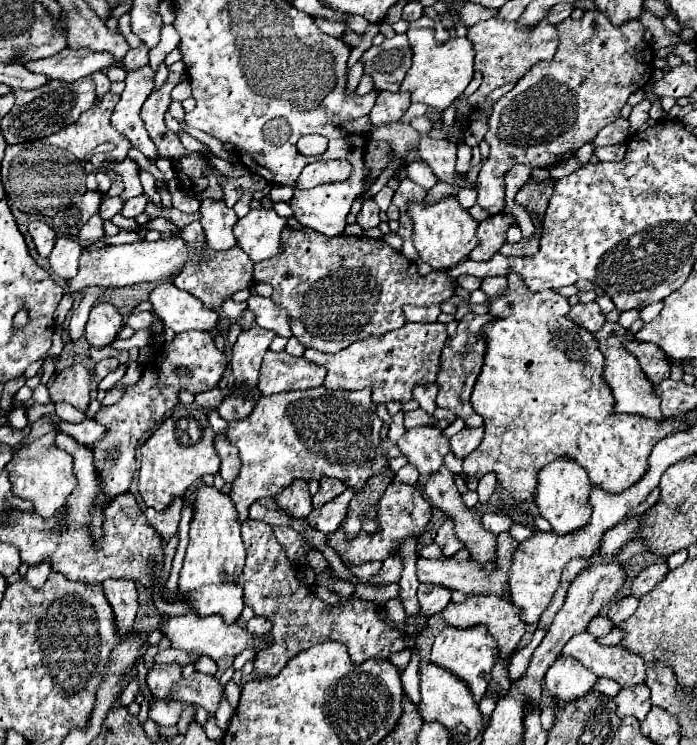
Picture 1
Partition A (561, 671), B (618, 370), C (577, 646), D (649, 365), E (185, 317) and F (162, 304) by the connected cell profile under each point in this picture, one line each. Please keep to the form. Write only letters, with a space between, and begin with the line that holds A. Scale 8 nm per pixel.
A
B
C
D
E F

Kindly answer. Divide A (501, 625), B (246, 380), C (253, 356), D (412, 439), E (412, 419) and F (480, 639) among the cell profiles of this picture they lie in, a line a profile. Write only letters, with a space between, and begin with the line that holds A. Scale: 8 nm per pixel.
A
B C
D
E
F

